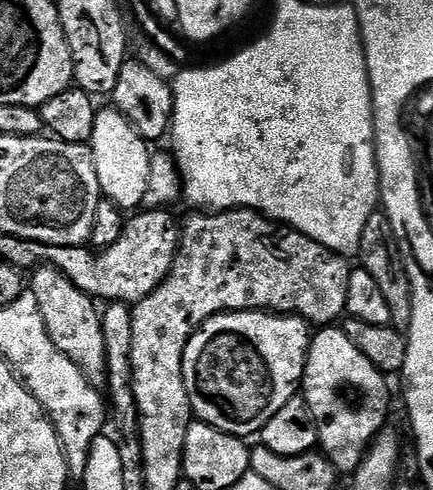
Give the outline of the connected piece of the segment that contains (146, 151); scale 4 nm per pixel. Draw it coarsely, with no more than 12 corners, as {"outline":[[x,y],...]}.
{"outline":[[114,108],[94,120],[101,195],[143,207],[149,143]]}

